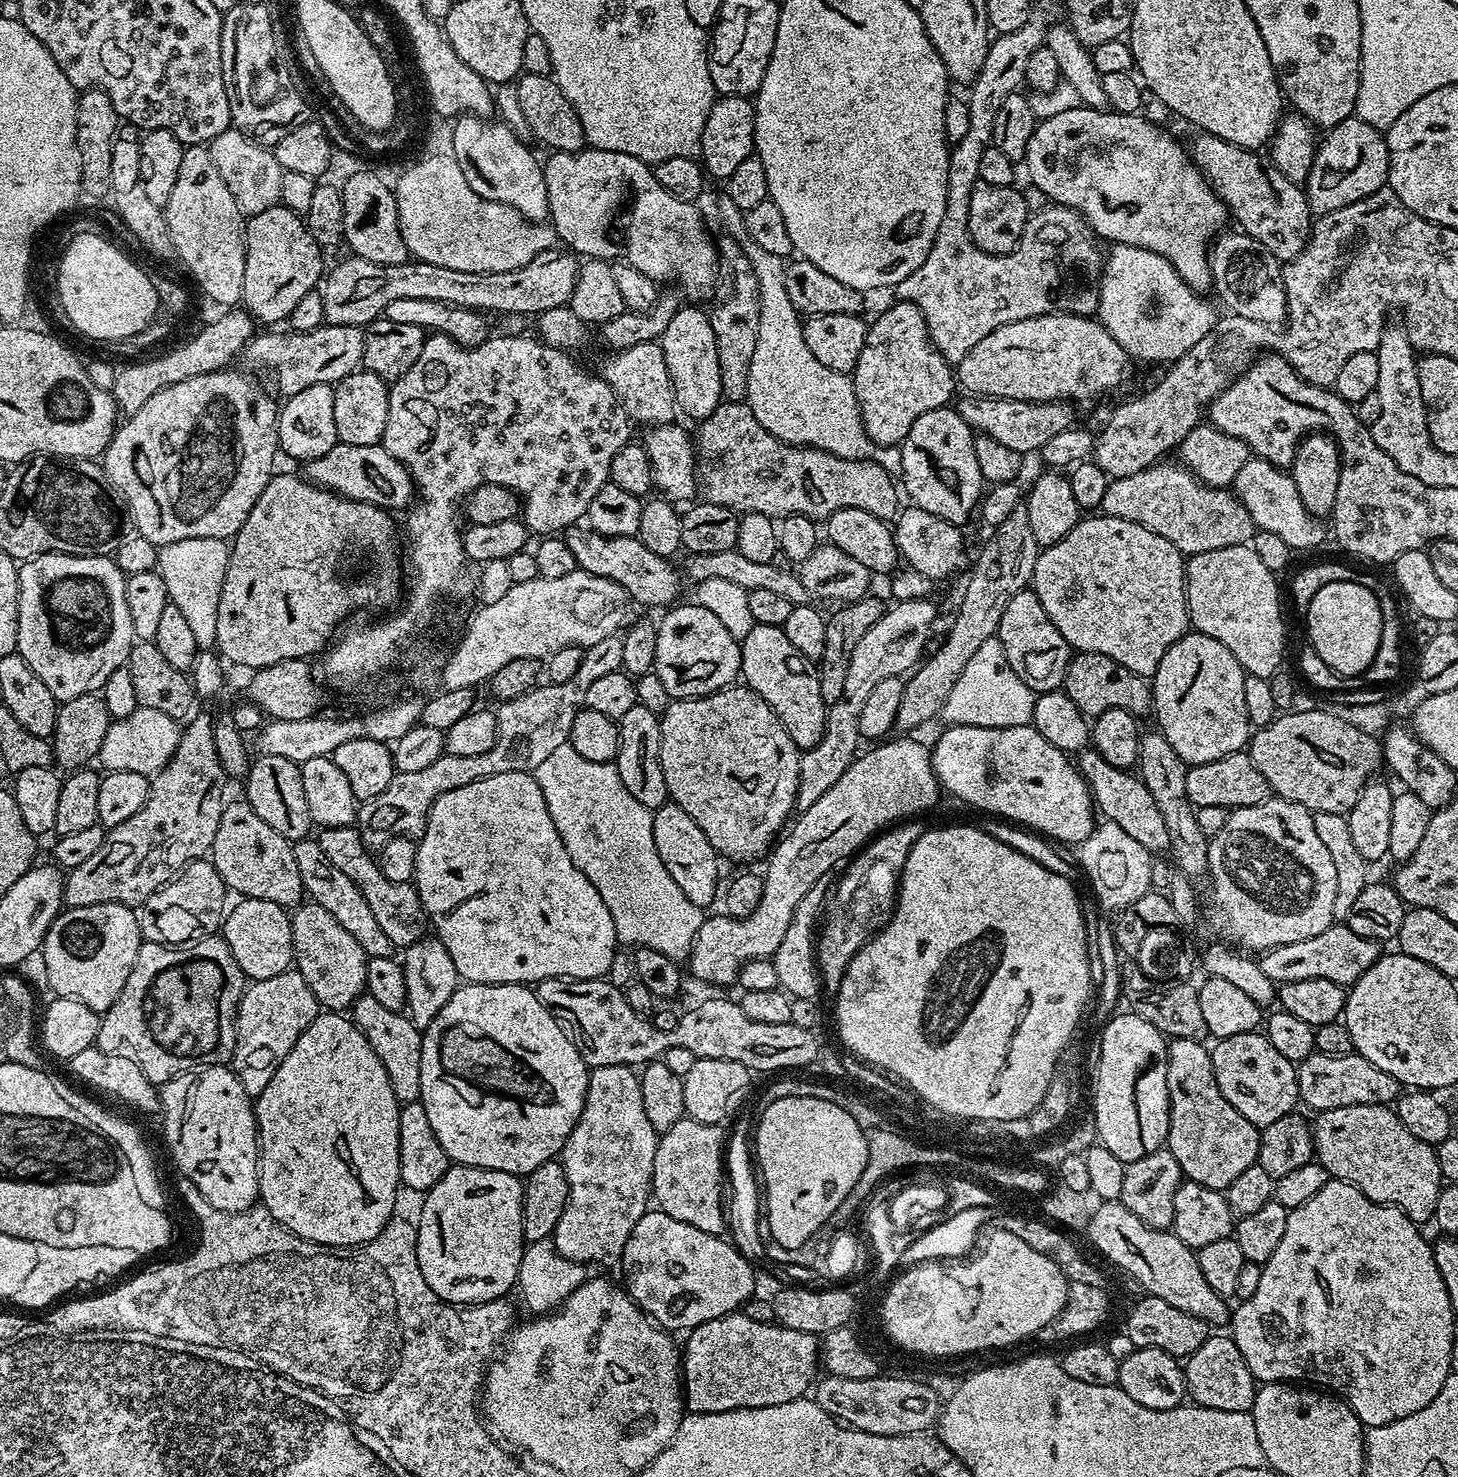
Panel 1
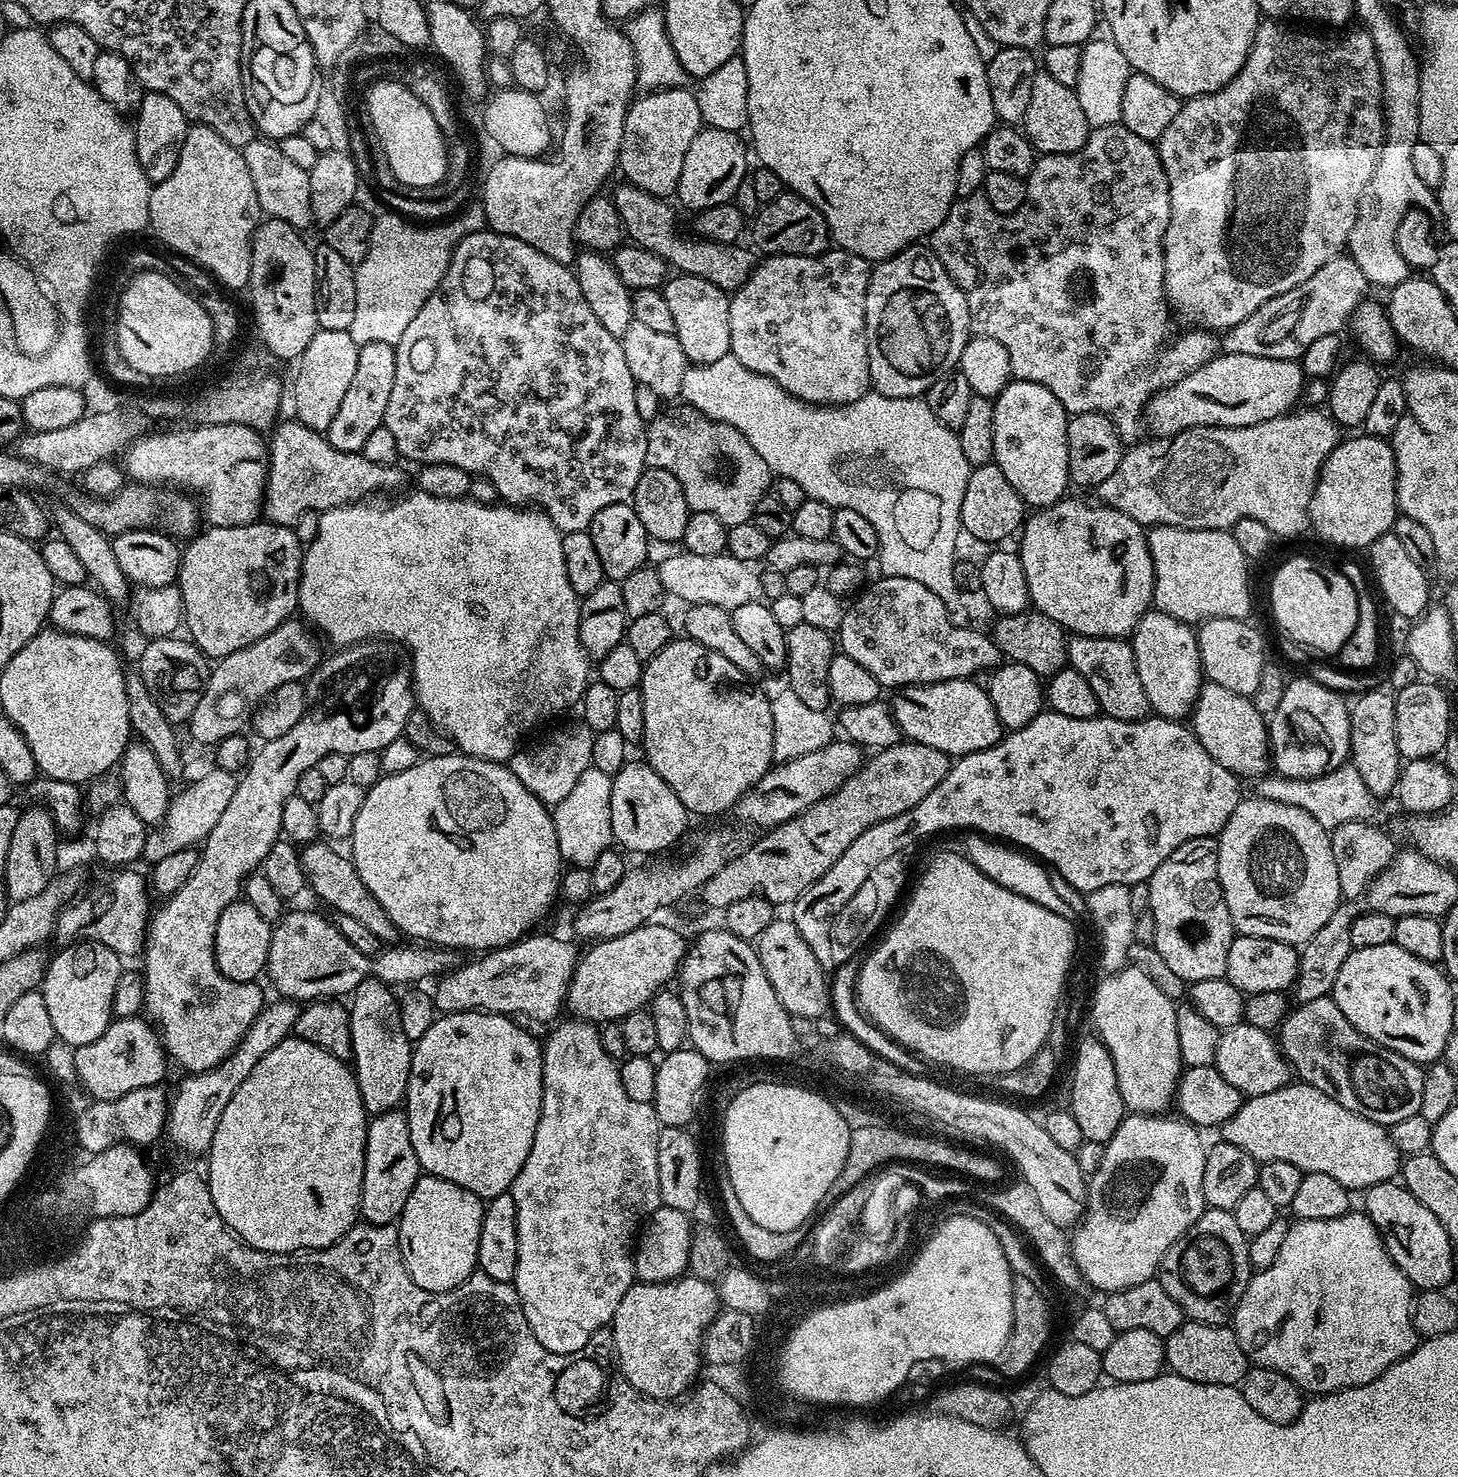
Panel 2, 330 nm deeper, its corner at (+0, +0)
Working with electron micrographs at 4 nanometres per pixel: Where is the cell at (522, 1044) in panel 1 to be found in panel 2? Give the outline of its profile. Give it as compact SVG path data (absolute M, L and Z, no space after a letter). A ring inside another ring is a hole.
M449 1012L437 1015L432 1021L430 1030L426 1030L426 1034L422 1034L422 1038L415 1041L412 1050L412 1065L406 1093L406 1115L410 1126L410 1142L414 1142L414 1154L418 1154L421 1169L427 1175L449 1180L470 1190L485 1202L511 1189L514 1178L518 1178L518 1170L522 1170L526 1162L526 1154L530 1154L530 1146L534 1146L534 1130L538 1130L538 1118L542 1114L544 1050L541 1041L539 1039L536 1041L523 1026L525 1027L513 1017L501 1016L499 1012Z

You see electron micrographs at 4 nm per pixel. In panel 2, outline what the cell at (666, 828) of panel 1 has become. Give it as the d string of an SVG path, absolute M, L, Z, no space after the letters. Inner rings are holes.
M629 759L628 763L622 766L622 770L618 770L612 777L610 822L613 841L617 845L621 844L619 845L621 849L629 848L632 852L667 853L664 852L667 848L674 847L683 838L684 831L688 828L688 820L690 821L690 813L686 810L686 806L682 806L682 802L678 802L678 794L674 794L674 790L670 790L670 786L666 786L666 782L662 782L662 778L658 778L656 771L643 759Z

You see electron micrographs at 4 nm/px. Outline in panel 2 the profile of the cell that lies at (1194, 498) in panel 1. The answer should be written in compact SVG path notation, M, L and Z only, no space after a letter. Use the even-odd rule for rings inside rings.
M1293 410L1283 416L1237 428L1188 428L1167 441L1161 452L1152 444L1136 442L1125 451L1118 470L1098 489L1099 499L1114 510L1122 510L1145 526L1174 526L1194 530L1231 530L1242 518L1266 522L1273 537L1296 536L1308 532L1308 507L1324 460L1342 439L1342 429L1327 411Z

